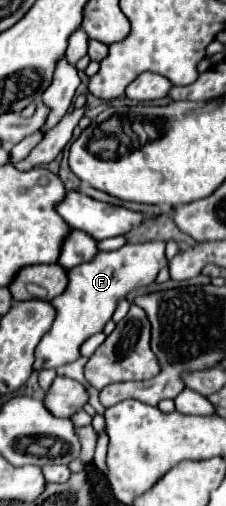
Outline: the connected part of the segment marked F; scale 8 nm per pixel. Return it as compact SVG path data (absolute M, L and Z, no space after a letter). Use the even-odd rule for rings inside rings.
M151 241L151 243L137 243L137 245L123 245L117 251L97 253L93 261L81 263L67 271L69 283L63 295L51 299L49 303L55 309L55 319L51 329L43 335L35 349L35 363L33 367L61 367L79 359L79 347L95 333L103 331L105 323L111 319L119 299L127 297L131 289L145 287L155 281L161 267L167 265L165 259L165 243Z

